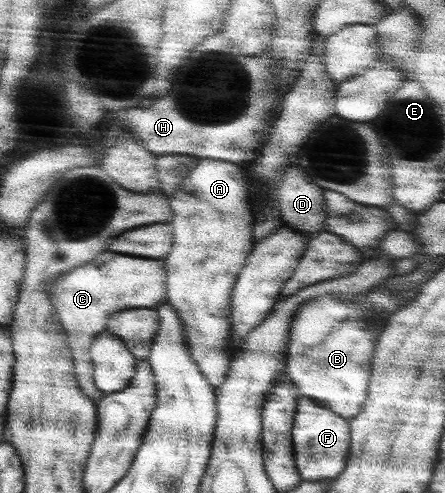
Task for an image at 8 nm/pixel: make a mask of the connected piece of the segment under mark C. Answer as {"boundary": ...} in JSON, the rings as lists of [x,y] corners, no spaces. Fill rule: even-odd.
{"boundary":[[[107,250],[104,254],[97,256],[93,263],[88,263],[75,271],[55,280],[51,284],[52,304],[58,312],[64,328],[68,331],[72,349],[74,352],[77,368],[77,378],[87,396],[91,396],[95,402],[103,400],[106,392],[101,391],[96,383],[96,364],[92,357],[92,348],[96,338],[104,332],[109,332],[109,322],[113,315],[119,312],[127,312],[135,308],[157,309],[169,301],[168,277],[169,269],[166,259],[151,259],[145,257],[125,256],[112,250]]]}

